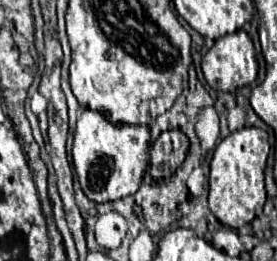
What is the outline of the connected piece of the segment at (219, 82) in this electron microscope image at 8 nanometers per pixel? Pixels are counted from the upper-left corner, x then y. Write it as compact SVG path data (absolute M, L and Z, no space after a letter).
M240 29L236 33L216 39L212 49L202 57L202 73L208 85L218 91L235 93L239 88L250 85L258 75L258 63L256 63L254 43L248 37L248 33Z

